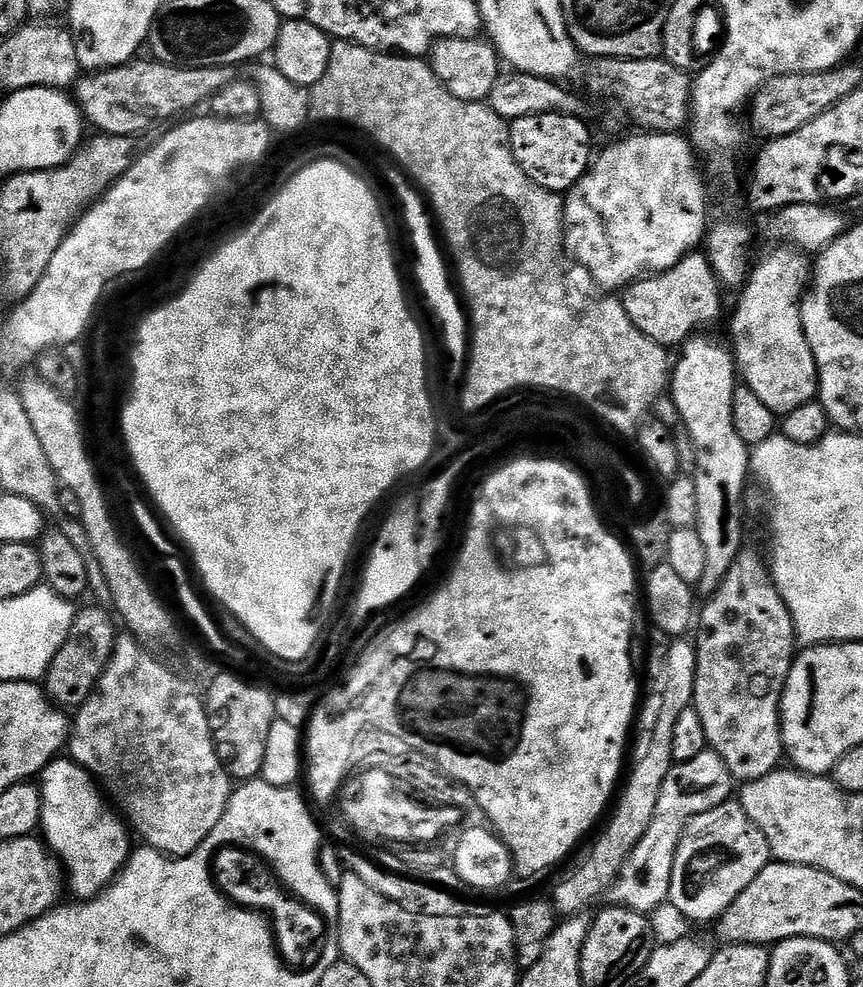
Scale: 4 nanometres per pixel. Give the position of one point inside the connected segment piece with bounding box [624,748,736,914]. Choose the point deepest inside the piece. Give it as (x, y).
(684, 798)

